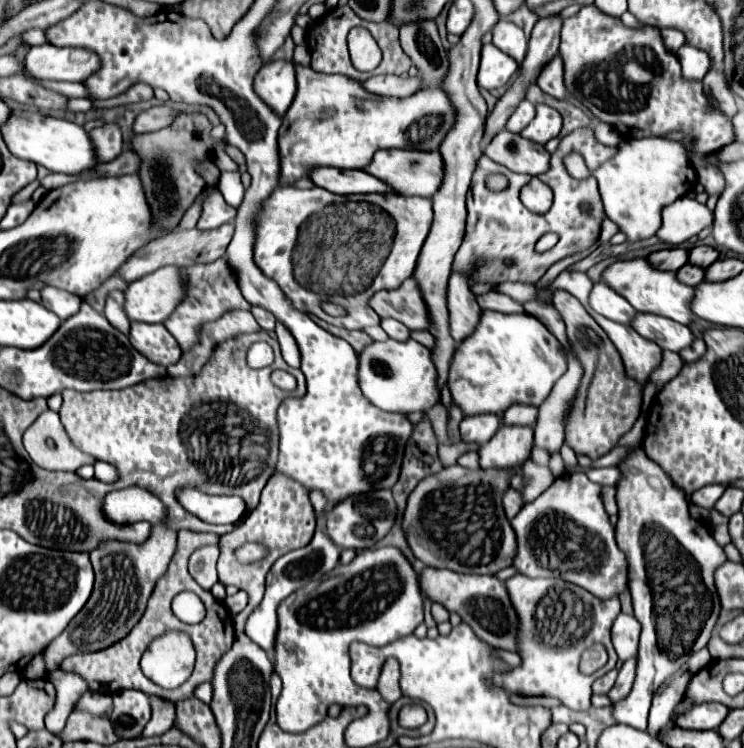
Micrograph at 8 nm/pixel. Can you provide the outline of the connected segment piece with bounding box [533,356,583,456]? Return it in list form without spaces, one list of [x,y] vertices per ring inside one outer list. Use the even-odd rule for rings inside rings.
[[[569,356],[569,368],[567,372],[557,380],[555,388],[547,396],[547,400],[539,406],[539,416],[535,424],[535,446],[549,452],[549,456],[557,454],[563,444],[563,432],[565,432],[565,416],[571,404],[571,398],[575,398],[575,390],[581,382],[581,366],[579,362]]]

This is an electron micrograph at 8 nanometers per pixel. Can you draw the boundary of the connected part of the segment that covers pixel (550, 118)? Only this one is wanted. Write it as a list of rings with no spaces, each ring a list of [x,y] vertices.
[[[537,104],[535,110],[537,110],[537,116],[521,132],[521,136],[531,140],[531,142],[545,144],[545,142],[549,142],[551,138],[555,138],[559,134],[559,130],[561,130],[561,118],[559,118],[557,110],[553,110],[551,106],[545,106],[545,104]]]

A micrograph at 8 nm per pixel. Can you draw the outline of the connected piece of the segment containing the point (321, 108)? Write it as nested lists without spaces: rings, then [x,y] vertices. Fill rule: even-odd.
[[[295,66],[297,70],[297,96],[283,116],[279,130],[279,154],[281,154],[281,184],[291,184],[307,176],[311,166],[337,166],[337,168],[363,168],[371,162],[377,150],[409,148],[433,152],[439,150],[447,132],[455,126],[455,108],[443,88],[423,88],[409,98],[377,96],[363,88],[361,82],[343,74],[321,74],[311,68]]]

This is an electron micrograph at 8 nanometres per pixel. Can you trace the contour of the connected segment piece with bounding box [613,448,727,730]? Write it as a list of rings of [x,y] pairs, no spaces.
[[[641,448],[631,450],[625,460],[617,464],[621,480],[615,484],[615,498],[619,506],[619,520],[615,526],[617,544],[625,552],[629,562],[629,590],[633,596],[635,618],[641,622],[641,642],[637,656],[637,676],[631,694],[613,706],[613,714],[619,724],[633,726],[637,730],[647,730],[647,714],[651,706],[653,692],[669,680],[685,664],[685,658],[691,654],[695,640],[701,634],[711,634],[719,618],[719,598],[715,594],[713,572],[727,560],[723,548],[713,540],[709,526],[693,520],[689,516],[689,502],[681,488],[677,488],[671,478],[655,464]]]

